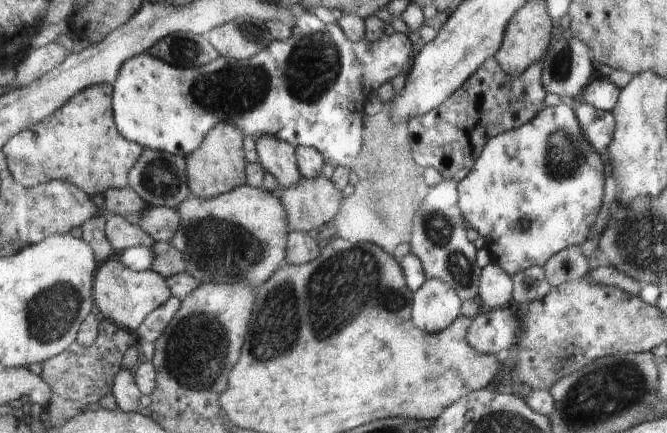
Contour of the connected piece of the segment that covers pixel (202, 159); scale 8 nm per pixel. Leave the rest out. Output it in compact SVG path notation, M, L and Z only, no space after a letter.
M229 122L218 123L204 142L192 154L185 157L187 168L187 183L192 196L202 199L212 199L213 196L233 191L246 182L247 172L244 172L246 160L242 152L242 140L244 134L238 130L235 124Z

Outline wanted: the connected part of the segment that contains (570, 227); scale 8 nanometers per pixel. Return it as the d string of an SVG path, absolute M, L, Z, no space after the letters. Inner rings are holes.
M560 103L553 107L543 108L530 123L524 126L509 130L493 136L485 143L480 156L476 159L473 169L465 179L459 181L461 211L465 215L468 226L474 228L482 238L485 238L485 247L490 251L491 259L505 270L510 276L526 270L529 266L536 265L543 267L552 256L558 251L568 247L581 245L593 230L595 222L598 220L600 209L603 205L605 193L605 172L602 157L593 146L588 142L584 130L582 130L576 112L573 107Z

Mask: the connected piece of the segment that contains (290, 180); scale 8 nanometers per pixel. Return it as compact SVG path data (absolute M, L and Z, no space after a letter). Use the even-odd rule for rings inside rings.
M258 135L255 143L259 163L276 177L280 188L289 189L302 180L293 145L274 135Z

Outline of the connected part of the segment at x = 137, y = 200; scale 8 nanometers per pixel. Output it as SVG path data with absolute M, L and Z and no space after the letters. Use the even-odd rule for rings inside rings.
M129 187L123 189L109 188L103 192L104 210L107 214L120 215L125 217L130 223L138 225L141 217L141 210L149 207L145 202Z

